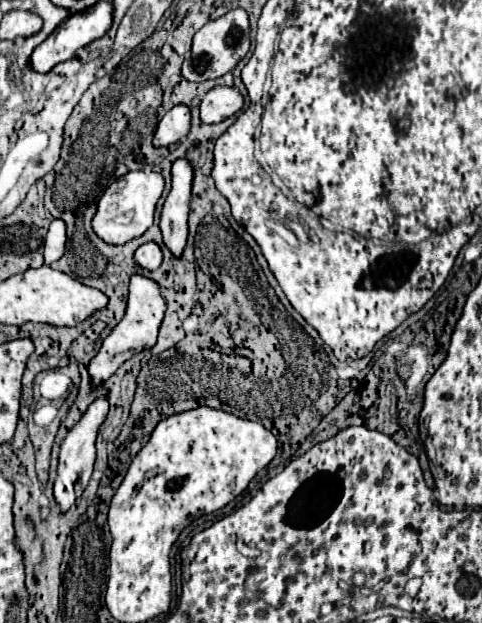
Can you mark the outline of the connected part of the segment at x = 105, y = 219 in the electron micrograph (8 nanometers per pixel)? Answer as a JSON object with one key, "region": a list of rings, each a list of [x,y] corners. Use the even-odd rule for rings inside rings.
{"region":[[[153,169],[129,171],[127,175],[113,181],[97,203],[91,227],[109,245],[123,245],[131,239],[141,237],[153,225],[155,205],[163,193],[163,177]]]}

